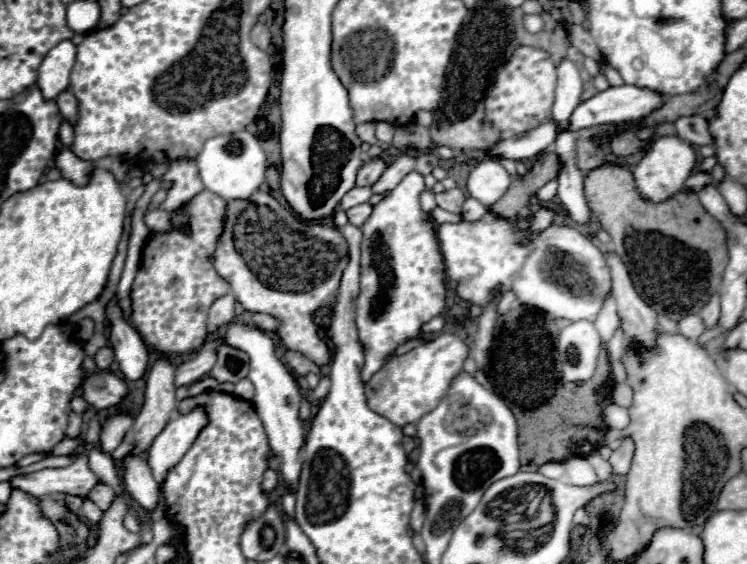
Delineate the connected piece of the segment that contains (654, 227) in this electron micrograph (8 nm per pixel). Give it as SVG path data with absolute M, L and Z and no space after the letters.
M602 165L584 173L584 195L602 229L610 233L612 249L622 257L630 275L636 277L632 279L636 291L656 313L664 313L678 321L688 313L698 313L708 297L720 289L720 281L728 265L726 233L718 221L704 211L694 191L680 191L664 203L652 203L636 191L634 177L628 169L620 165Z

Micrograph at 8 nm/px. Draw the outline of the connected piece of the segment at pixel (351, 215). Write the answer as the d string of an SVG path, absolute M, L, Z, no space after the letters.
M362 203L362 205L356 205L356 207L348 209L348 211L346 211L348 221L350 221L352 225L360 227L360 225L368 219L368 215L372 215L372 207L374 207L374 205L370 205L370 203Z

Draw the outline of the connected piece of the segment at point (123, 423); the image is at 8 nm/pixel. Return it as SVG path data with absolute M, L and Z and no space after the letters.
M124 413L108 417L108 421L104 423L102 433L100 433L102 449L106 453L112 453L122 443L122 439L124 439L126 431L132 427L132 423L134 423L134 419L130 415L124 415Z

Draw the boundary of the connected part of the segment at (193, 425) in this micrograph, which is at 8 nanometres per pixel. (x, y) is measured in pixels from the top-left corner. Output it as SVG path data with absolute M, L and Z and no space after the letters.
M194 407L190 413L178 415L162 429L148 451L148 465L154 479L161 485L166 473L182 459L192 447L196 435L208 425L208 413L204 407Z

